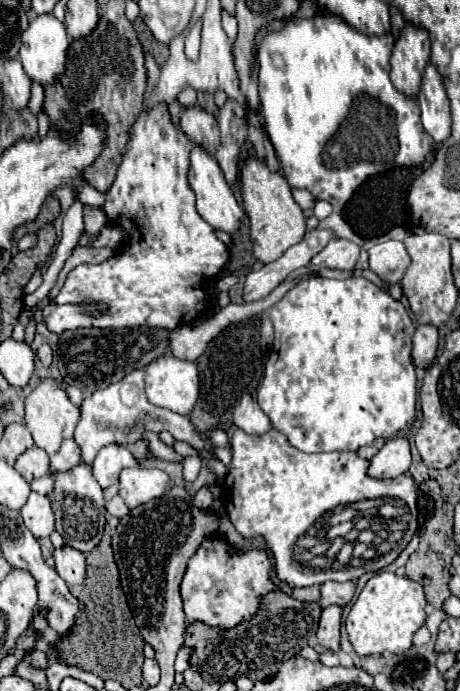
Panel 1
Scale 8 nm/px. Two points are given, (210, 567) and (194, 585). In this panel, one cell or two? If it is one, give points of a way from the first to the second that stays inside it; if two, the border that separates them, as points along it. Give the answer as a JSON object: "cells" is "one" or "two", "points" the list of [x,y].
{"cells":"one","points":[[199,573]]}

